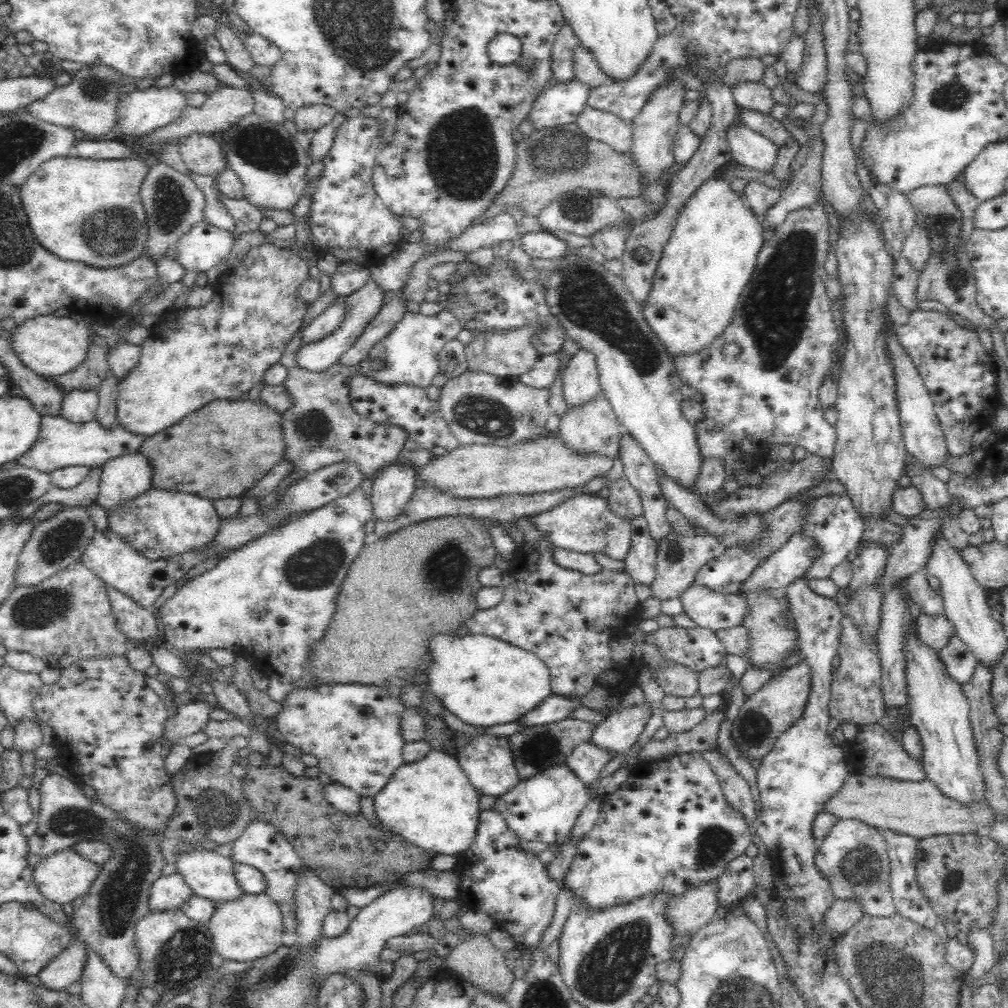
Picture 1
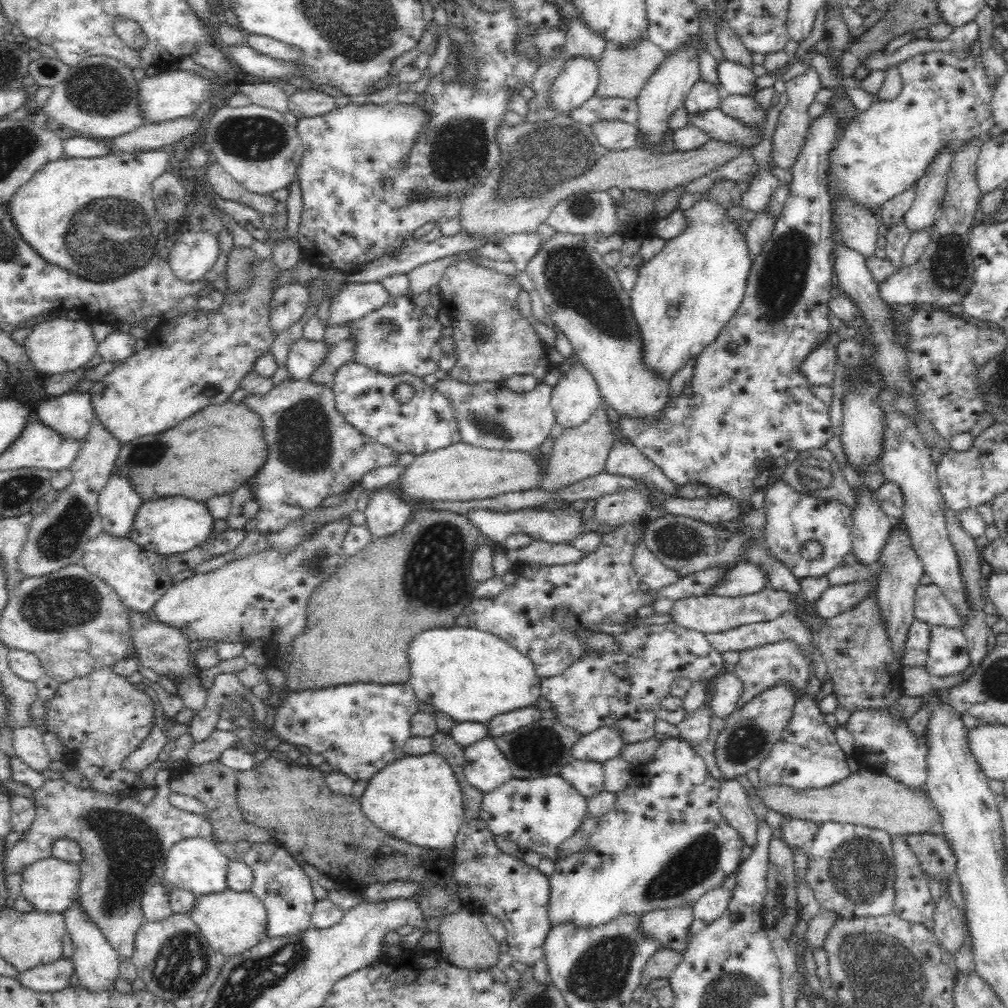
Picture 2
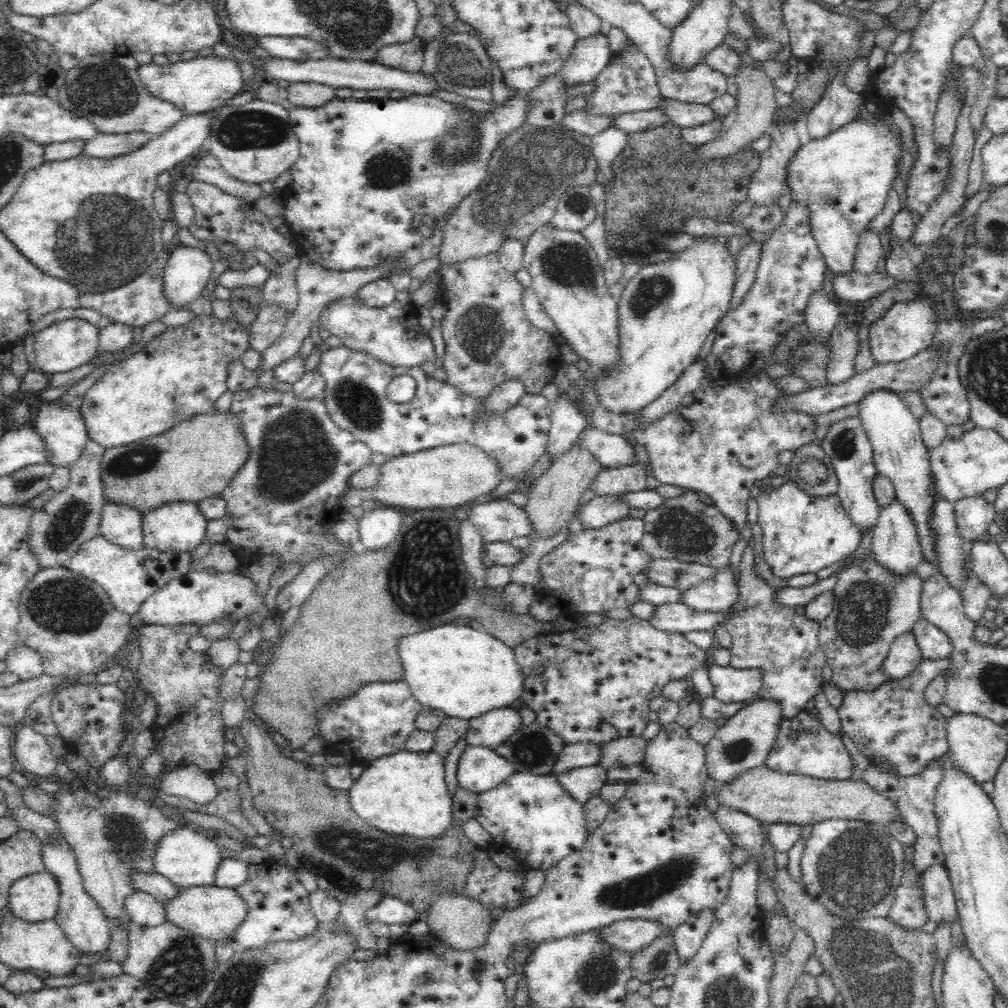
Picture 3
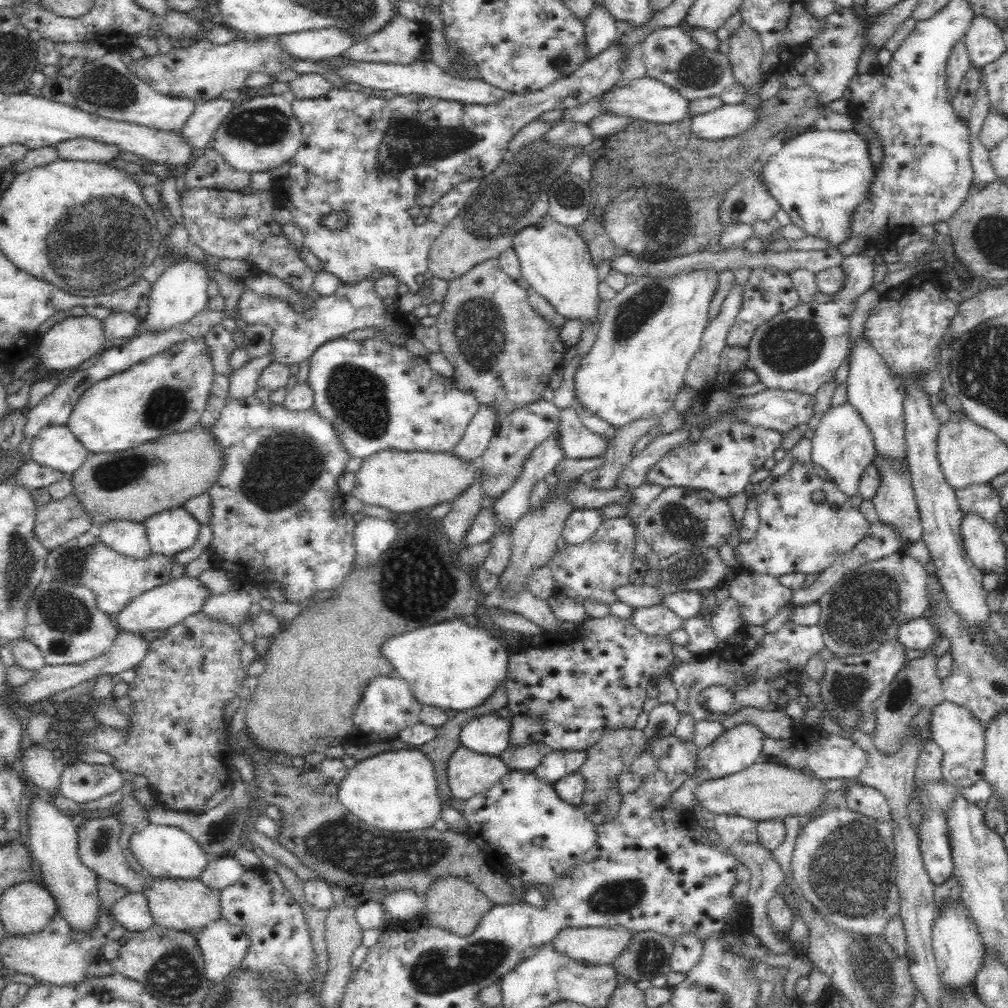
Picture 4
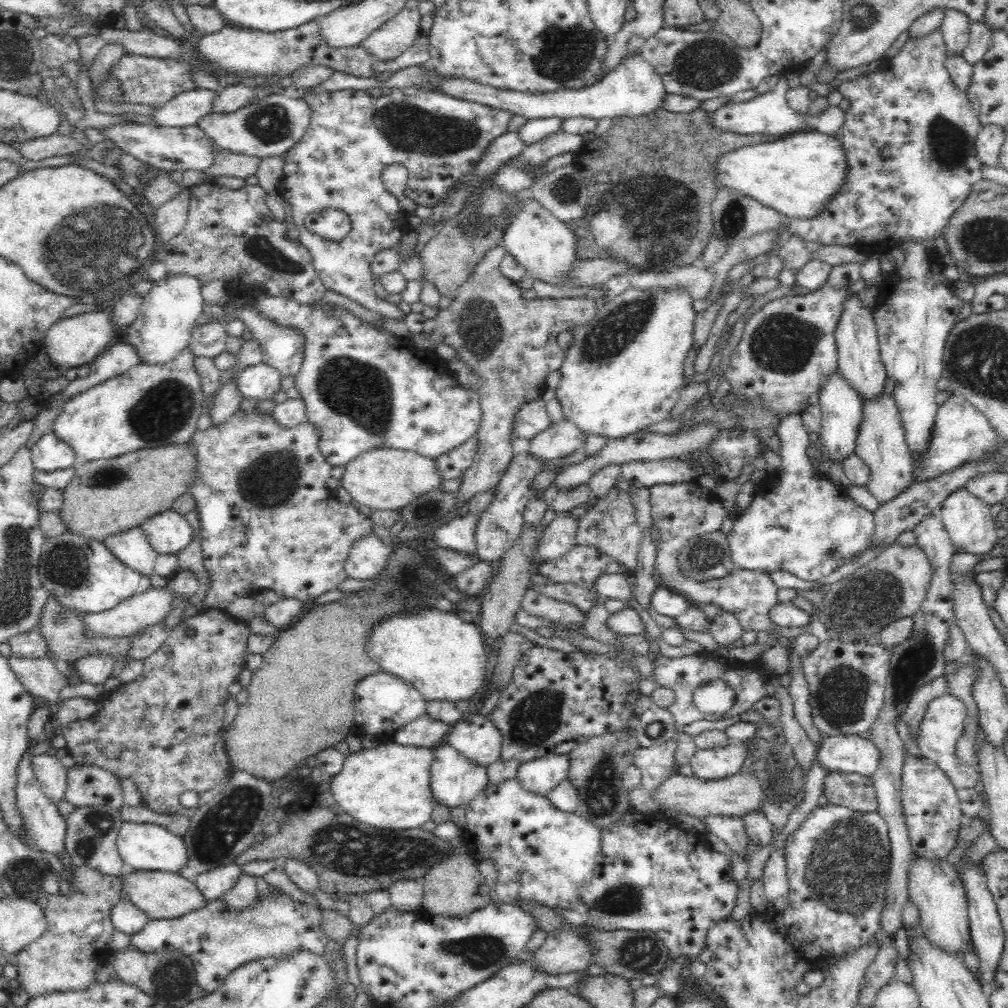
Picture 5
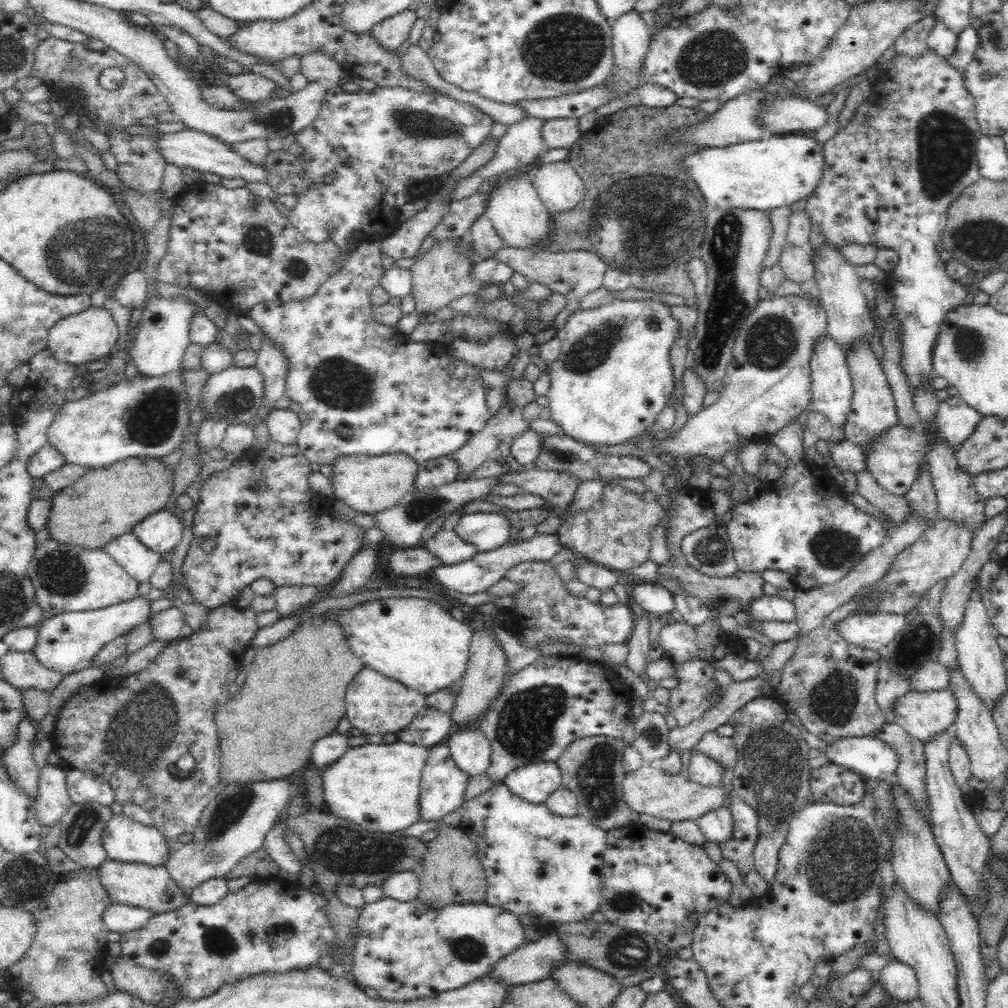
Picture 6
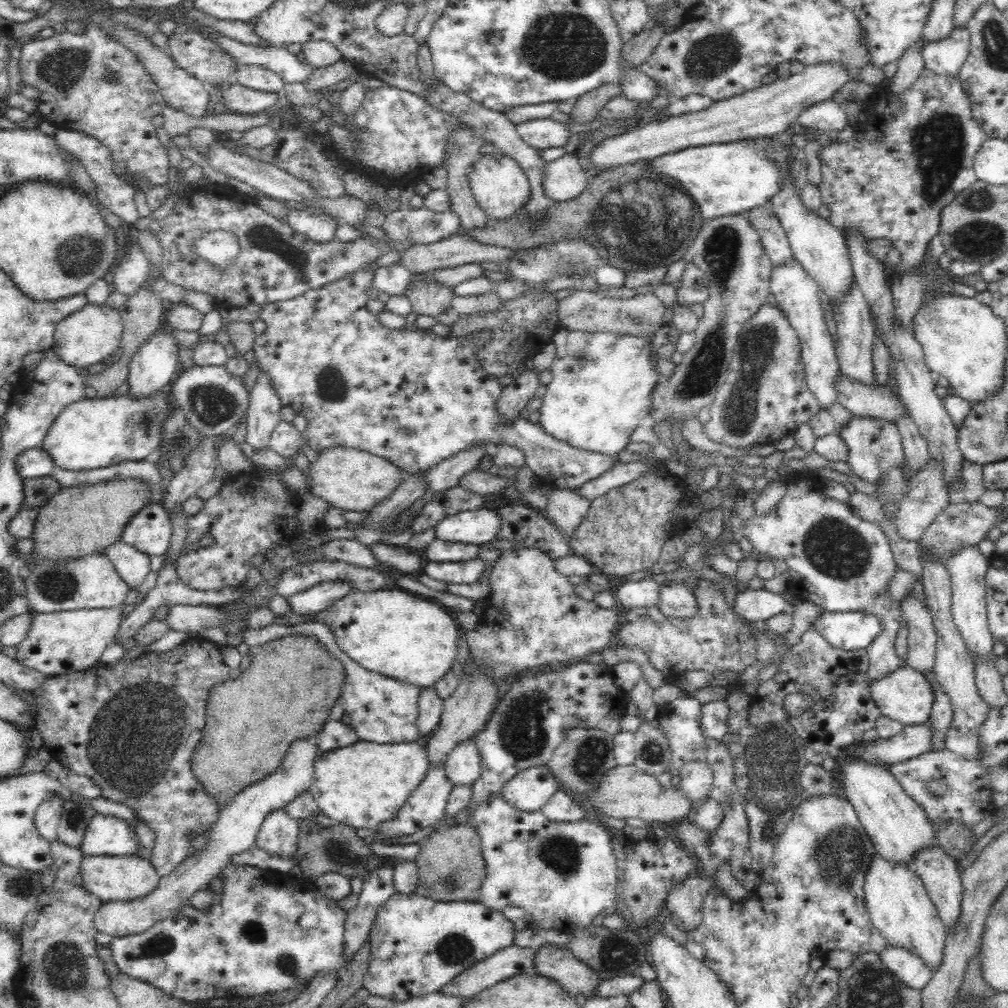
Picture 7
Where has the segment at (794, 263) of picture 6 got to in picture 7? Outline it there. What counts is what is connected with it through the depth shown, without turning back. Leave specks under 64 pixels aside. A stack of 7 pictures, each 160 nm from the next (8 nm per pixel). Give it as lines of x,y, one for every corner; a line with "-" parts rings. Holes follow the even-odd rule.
769,203
745,210
742,215
748,219
756,235
760,237
765,254
773,266
784,265
793,260
793,253
788,243
786,231
780,225

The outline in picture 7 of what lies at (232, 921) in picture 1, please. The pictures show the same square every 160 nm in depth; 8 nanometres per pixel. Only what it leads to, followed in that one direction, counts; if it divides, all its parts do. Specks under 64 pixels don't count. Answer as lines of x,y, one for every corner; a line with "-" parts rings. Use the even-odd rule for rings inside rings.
84,856
79,872
82,879
82,887
89,893
103,900
120,901
132,900
146,896
156,888
160,878
156,870
148,860
141,860
137,856

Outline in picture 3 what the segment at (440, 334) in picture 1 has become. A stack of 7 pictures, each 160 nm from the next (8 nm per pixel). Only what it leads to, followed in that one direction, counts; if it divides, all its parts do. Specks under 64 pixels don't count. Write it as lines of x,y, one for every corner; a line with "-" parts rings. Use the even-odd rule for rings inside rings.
357,292
350,294
350,296
340,296
338,299
329,303
328,306
325,305
318,323
320,328
322,327
330,334
341,338
344,346
352,350
363,350
392,366
421,366
422,362
426,362
426,360
430,362
435,360
434,344
430,339
430,335
418,323
419,310
415,304
410,304
410,302
399,304
395,302
381,308
366,307
357,298

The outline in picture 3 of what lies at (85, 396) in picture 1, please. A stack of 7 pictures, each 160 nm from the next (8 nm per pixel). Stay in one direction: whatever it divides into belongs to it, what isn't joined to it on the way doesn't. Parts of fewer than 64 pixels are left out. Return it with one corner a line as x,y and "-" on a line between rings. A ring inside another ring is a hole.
46,403
39,408
32,425
44,439
48,463
70,468
82,454
88,433
79,409

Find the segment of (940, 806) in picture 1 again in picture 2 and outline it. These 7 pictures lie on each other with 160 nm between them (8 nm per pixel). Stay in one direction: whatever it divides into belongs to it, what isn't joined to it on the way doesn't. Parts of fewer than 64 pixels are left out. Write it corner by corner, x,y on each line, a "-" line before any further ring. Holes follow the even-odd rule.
867,768
851,773
848,778
837,784
818,789
800,790
778,784
760,784
755,789
757,798
768,810
790,819
802,819
818,824
828,821
861,824
889,832
895,838
916,832
935,832
940,825
938,811
923,792
907,788
892,777
874,773

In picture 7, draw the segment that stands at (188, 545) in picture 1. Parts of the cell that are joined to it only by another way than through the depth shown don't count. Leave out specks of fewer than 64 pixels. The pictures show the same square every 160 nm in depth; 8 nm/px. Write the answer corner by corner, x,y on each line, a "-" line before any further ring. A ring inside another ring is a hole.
146,503
120,534
120,541
150,556
162,556
168,552
172,522
161,503

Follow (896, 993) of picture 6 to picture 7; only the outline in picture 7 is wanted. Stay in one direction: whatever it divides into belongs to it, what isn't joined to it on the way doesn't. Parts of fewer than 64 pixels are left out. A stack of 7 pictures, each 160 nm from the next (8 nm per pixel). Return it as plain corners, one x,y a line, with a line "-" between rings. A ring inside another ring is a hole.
887,942
886,948
879,955
886,968
912,988
924,988
932,978
934,966
929,966
921,956
907,948

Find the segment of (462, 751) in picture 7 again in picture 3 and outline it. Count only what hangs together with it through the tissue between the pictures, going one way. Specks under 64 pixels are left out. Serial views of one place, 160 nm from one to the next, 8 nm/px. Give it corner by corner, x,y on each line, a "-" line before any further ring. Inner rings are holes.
495,708
469,721
465,740
469,746
484,746
495,750
521,728
522,720
516,708

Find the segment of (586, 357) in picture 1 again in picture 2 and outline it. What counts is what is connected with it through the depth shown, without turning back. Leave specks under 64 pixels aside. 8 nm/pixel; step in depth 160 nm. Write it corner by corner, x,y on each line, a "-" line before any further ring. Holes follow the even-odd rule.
580,362
572,365
566,374
562,374
558,384
553,387
551,394
551,407
555,416
555,422
562,427
562,431
576,428
583,422
586,422
598,410
603,401
595,379

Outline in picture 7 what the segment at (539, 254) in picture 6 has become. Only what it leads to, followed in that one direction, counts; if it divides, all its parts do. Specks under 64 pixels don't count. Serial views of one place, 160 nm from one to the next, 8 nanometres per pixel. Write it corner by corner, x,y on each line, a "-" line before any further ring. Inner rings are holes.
452,235
451,237
444,238
439,242
434,242
426,245
410,245
410,248
399,252
400,259
397,262
400,266
404,266
410,270
411,274
414,273
428,273
442,268
455,268
462,264
481,263
481,262
496,262
504,263
509,257
512,257
515,252
506,249
498,248
488,244
481,244
476,240
471,240
466,235

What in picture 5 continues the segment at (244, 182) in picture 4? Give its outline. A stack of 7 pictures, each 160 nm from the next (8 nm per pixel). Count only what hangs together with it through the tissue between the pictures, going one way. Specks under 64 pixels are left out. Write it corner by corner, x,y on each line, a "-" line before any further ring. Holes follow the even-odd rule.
228,149
218,151
215,163
206,171
206,182
213,182
216,176
234,176
234,178
248,178
256,174
262,158
259,156
248,156
247,154
236,154
-
185,186
182,193
159,206
150,216
152,227
156,228
156,232
159,234
158,238
163,245
168,244
186,224
190,188
191,186

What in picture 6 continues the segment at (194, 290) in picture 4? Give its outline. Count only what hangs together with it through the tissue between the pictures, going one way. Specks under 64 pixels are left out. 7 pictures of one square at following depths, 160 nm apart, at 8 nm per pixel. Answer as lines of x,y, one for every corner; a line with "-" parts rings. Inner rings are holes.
160,296
152,299
144,308
144,316
130,352
130,359
134,362
138,376
158,378
181,369
183,354
191,342
188,327
195,314
193,304
187,302
184,297
168,299

